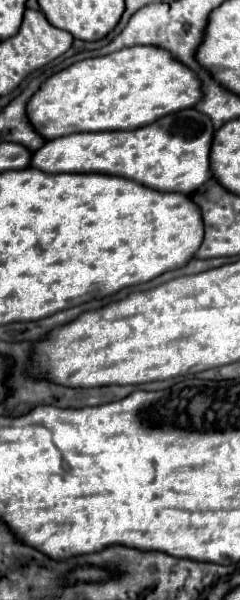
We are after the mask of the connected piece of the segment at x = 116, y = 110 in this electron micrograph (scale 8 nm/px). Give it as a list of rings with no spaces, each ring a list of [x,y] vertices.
[[[126,47],[116,53],[78,61],[48,77],[28,101],[28,121],[36,133],[50,141],[82,131],[124,131],[158,121],[164,115],[194,107],[200,101],[200,81],[160,47]]]

